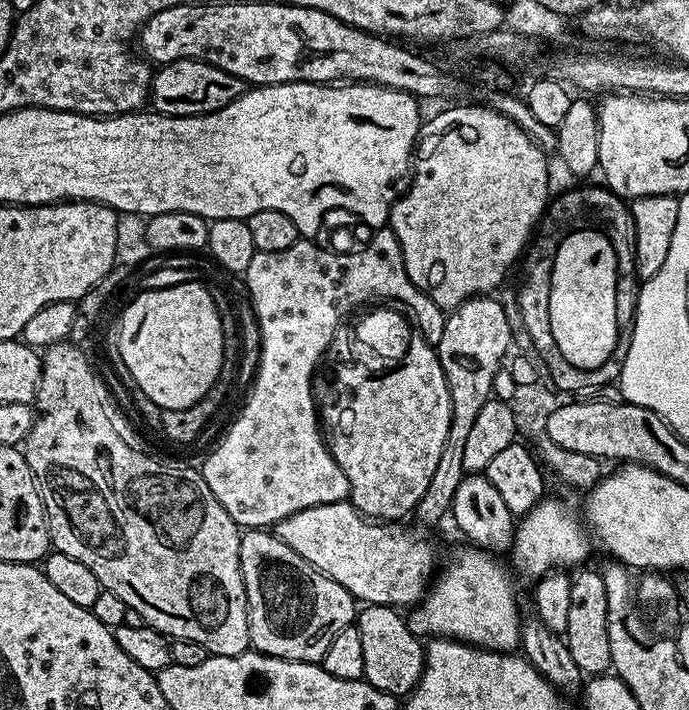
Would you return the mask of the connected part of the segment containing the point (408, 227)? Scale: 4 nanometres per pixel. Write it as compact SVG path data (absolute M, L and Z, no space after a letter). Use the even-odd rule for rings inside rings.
M448 106L441 116L436 116L432 124L425 123L418 137L418 147L415 149L414 171L410 176L407 192L396 200L392 207L390 227L392 233L398 238L402 246L402 258L406 266L406 274L410 274L410 282L418 286L440 308L451 310L459 304L465 304L477 296L495 293L495 288L504 280L512 260L520 256L520 244L528 240L528 228L532 228L545 215L546 205L549 203L548 196L548 160L545 149L539 147L535 140L531 139L526 132L521 132L519 126L510 118L496 113L493 108L481 106L481 108L464 108L468 106Z

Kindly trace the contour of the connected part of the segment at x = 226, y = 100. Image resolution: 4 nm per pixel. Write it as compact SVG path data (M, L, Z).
M175 60L155 69L150 108L164 116L201 116L222 110L222 106L230 106L230 102L237 100L245 90L242 78L226 74L226 70L218 70L218 66L204 60Z

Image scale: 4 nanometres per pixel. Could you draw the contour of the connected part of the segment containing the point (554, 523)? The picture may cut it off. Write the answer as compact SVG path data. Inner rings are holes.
M545 498L535 504L527 516L519 517L511 552L513 562L526 575L539 578L546 572L568 570L571 564L582 563L588 556L588 536L562 501Z

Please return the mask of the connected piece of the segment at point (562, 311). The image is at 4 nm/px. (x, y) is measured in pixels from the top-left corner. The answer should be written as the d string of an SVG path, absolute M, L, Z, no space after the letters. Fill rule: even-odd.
M595 227L580 228L572 232L552 256L552 281L550 282L550 330L554 330L554 342L558 342L558 350L562 350L562 358L566 358L568 368L597 368L610 358L616 345L618 332L622 325L615 321L614 298L616 269L616 248L604 237L603 231Z

